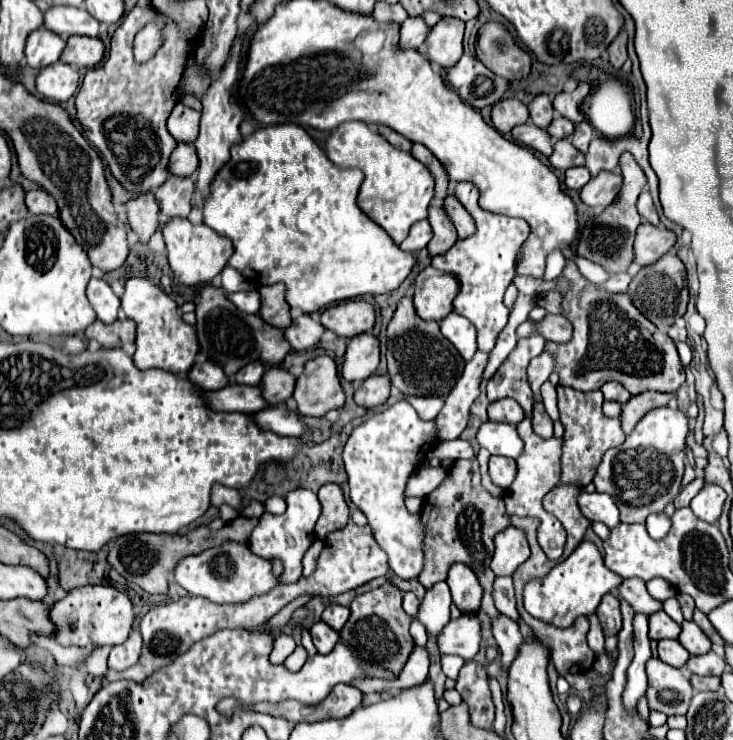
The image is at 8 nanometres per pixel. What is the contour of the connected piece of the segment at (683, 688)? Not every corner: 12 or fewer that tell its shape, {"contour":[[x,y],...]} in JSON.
{"contour":[[650,658],[648,704],[686,714],[694,694],[682,672]]}

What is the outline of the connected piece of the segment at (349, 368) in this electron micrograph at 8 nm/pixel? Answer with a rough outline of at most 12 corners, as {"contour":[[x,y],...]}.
{"contour":[[354,336],[342,378],[362,382],[380,362],[378,338]]}

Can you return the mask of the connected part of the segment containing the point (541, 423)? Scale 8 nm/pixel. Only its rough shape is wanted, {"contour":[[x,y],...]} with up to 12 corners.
{"contour":[[542,402],[535,403],[532,428],[536,434],[548,439],[553,436],[550,420]]}

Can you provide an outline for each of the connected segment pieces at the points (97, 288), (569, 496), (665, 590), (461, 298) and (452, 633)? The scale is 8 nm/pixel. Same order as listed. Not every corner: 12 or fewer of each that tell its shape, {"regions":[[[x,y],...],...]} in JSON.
{"regions":[[[102,278],[88,284],[88,300],[98,320],[118,318],[120,298]],[[560,484],[542,500],[568,532],[564,554],[582,542],[590,520],[576,504],[578,486]],[[664,578],[646,582],[656,600],[676,596],[676,588]],[[478,188],[454,196],[476,220],[432,266],[456,276],[454,312],[490,352],[508,322],[502,298],[530,226],[482,210]],[[478,614],[444,628],[438,652],[472,660],[480,650]]]}

